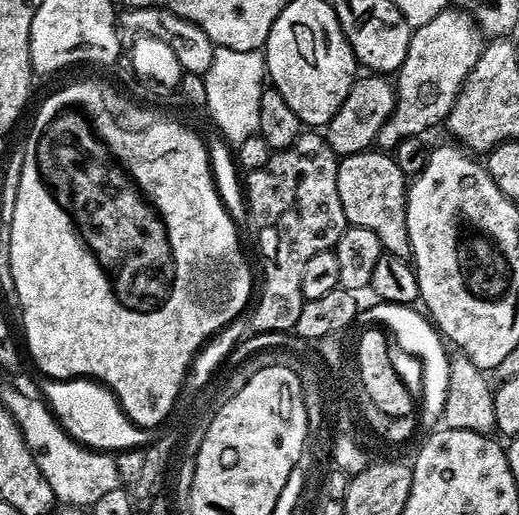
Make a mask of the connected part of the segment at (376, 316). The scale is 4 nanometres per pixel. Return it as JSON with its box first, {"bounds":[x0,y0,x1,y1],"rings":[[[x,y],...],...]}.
{"bounds":[364,302,450,429],"rings":[[[375,302],[375,307],[365,308],[364,319],[370,325],[381,325],[388,332],[389,338],[394,339],[405,352],[410,353],[420,361],[423,369],[423,389],[420,398],[420,410],[417,412],[417,422],[426,429],[434,429],[439,426],[444,413],[444,400],[448,398],[448,361],[450,355],[446,351],[447,344],[437,327],[417,306],[404,303]]]}

